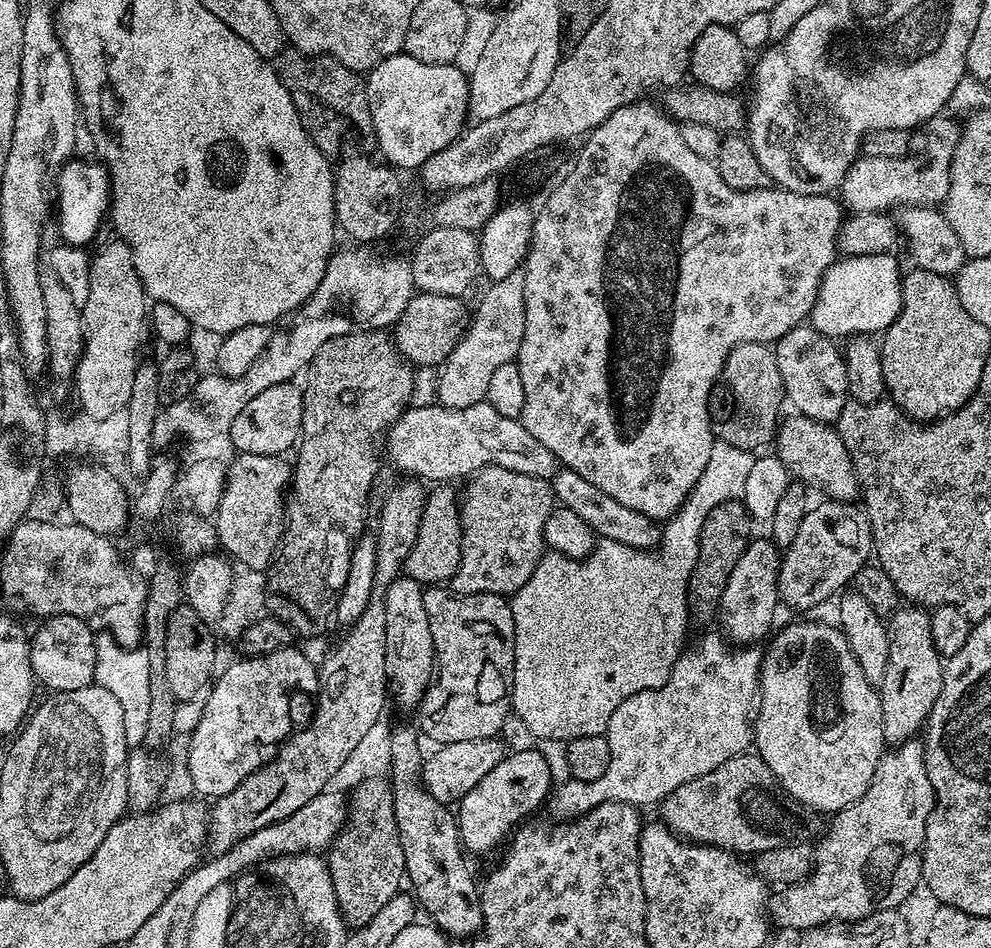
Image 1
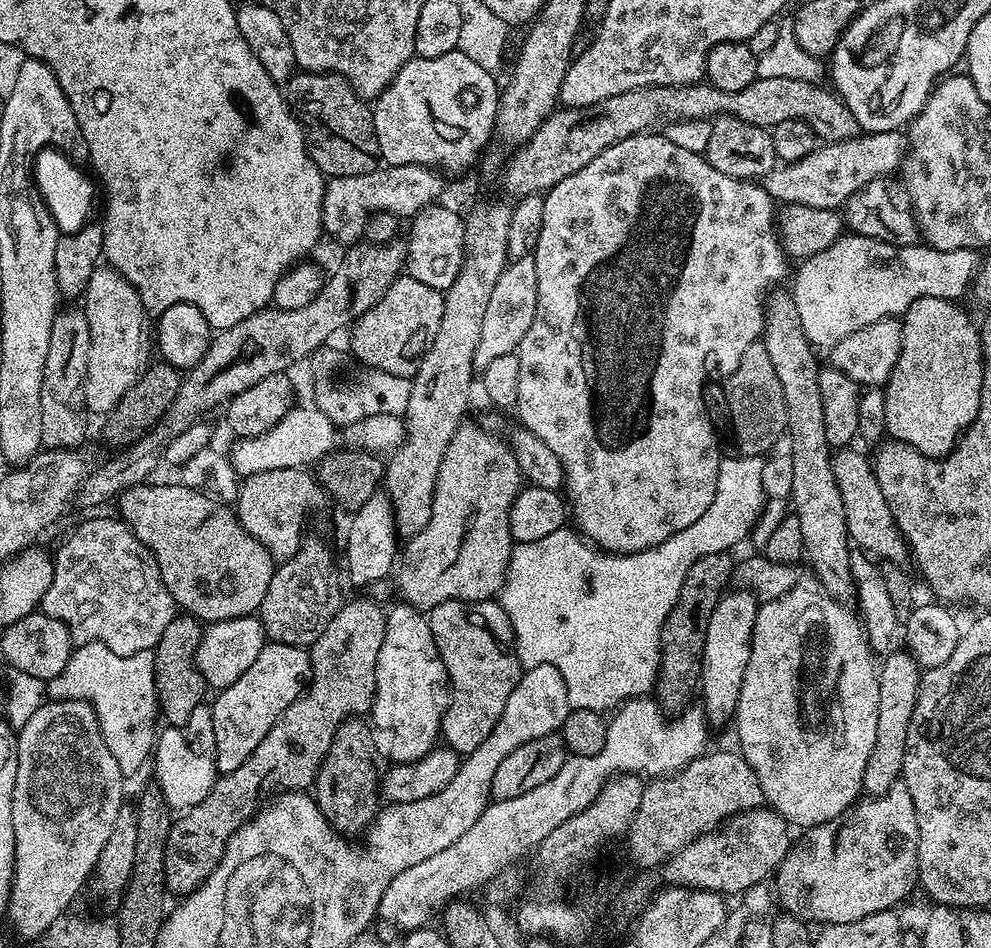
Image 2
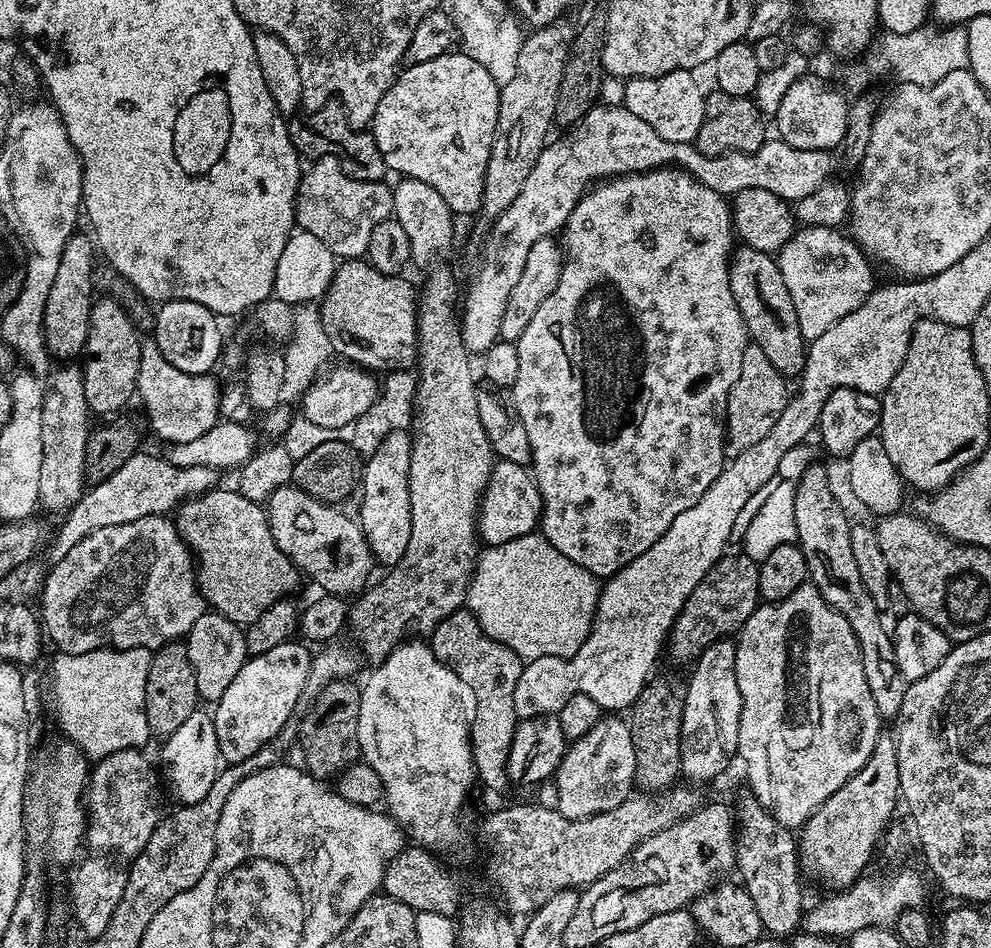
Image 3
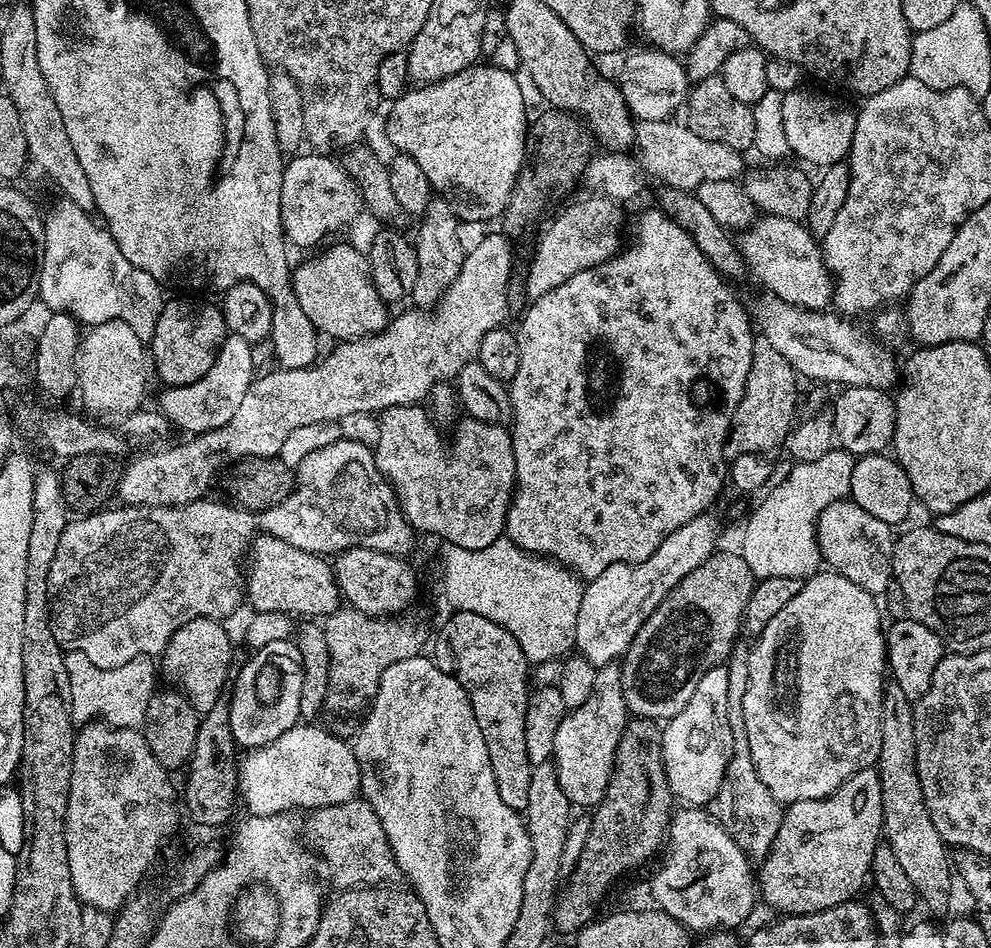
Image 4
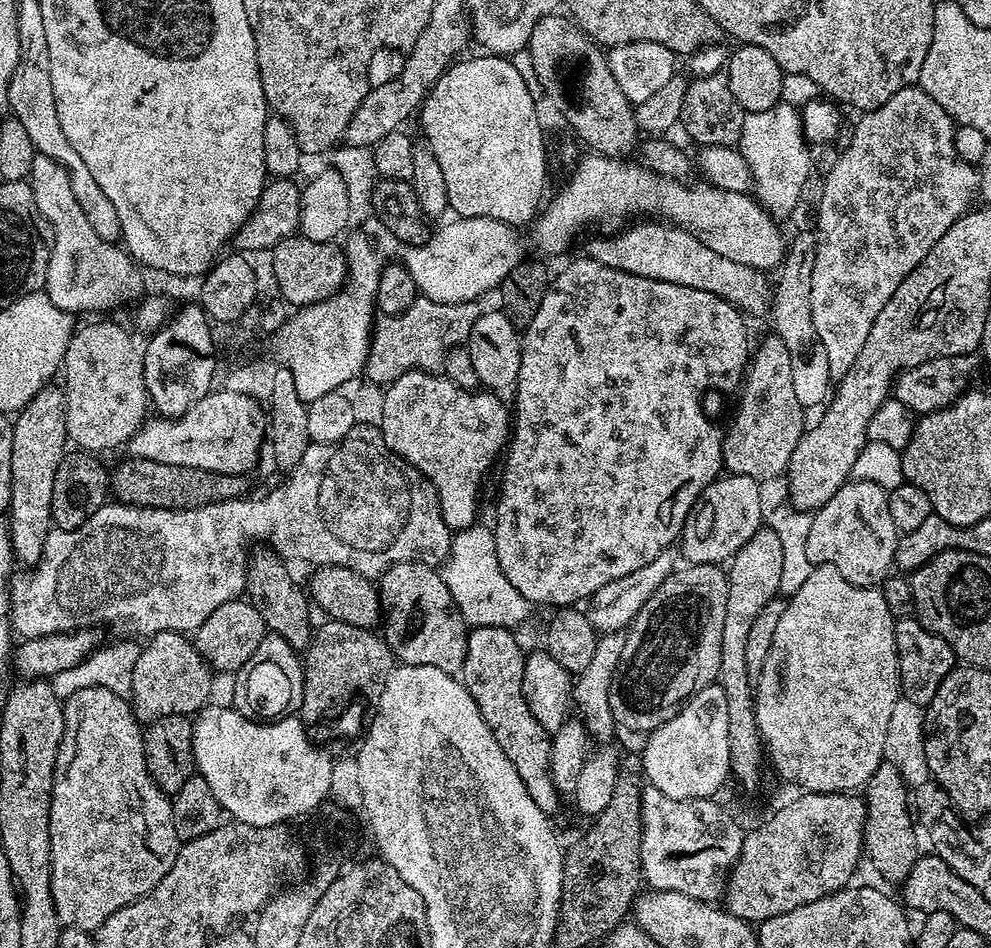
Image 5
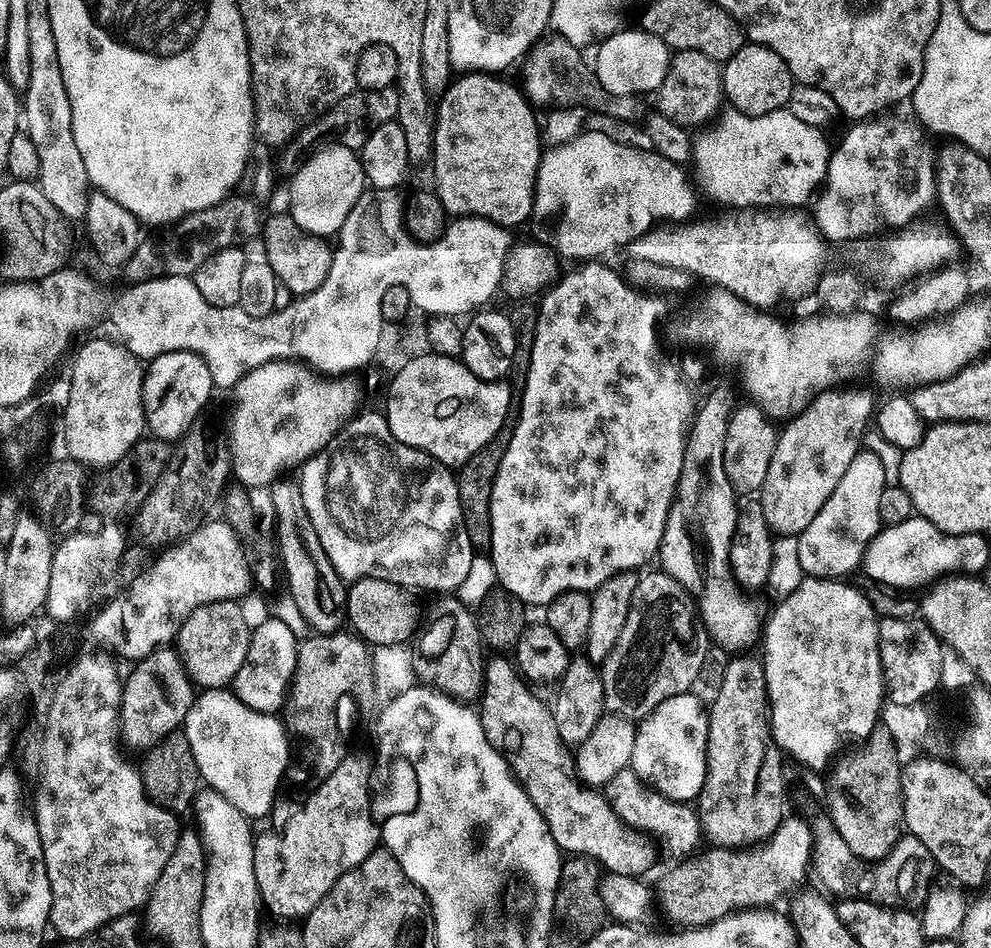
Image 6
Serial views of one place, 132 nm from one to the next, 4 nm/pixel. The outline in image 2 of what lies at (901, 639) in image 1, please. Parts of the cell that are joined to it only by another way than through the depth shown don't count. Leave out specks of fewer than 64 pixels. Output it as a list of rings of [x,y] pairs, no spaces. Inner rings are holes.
[[[893,650],[883,657],[878,668],[878,738],[874,750],[870,750],[870,762],[866,762],[866,774],[862,774],[863,791],[869,797],[881,796],[901,779],[906,758],[906,738],[910,734],[910,720],[920,689],[922,669],[907,650]]]

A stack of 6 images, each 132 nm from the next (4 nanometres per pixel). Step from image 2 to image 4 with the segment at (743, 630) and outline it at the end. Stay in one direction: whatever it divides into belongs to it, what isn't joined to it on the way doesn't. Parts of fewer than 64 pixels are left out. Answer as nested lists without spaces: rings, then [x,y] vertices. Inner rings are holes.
[[[727,667],[706,670],[698,682],[690,702],[673,720],[662,728],[662,758],[668,785],[673,797],[688,806],[708,806],[722,786],[728,759],[734,746],[730,718],[726,718],[726,689],[729,682]]]

